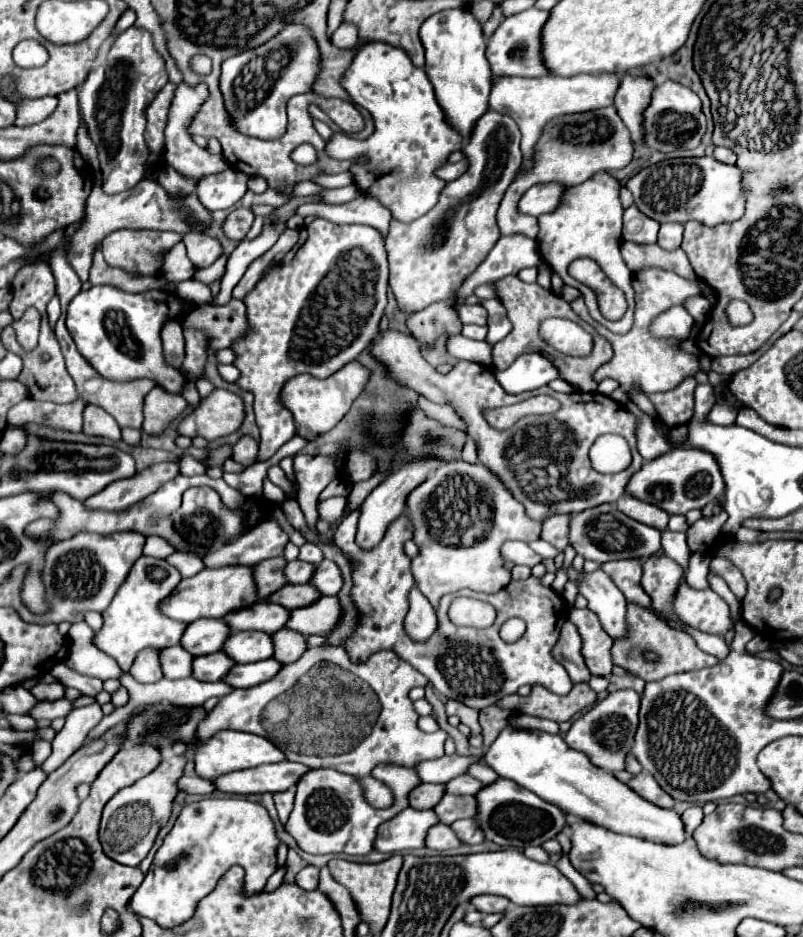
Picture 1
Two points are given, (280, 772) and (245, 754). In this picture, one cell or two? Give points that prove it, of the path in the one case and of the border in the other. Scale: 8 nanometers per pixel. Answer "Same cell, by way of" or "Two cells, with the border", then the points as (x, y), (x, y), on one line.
Two cells, with the border (214, 780), (235, 771), (244, 771), (259, 765), (282, 763), (287, 760)

